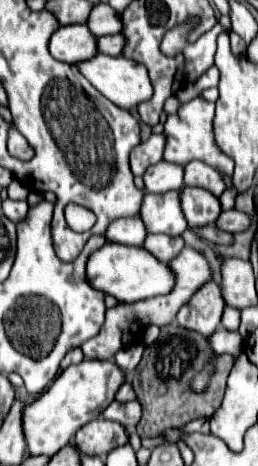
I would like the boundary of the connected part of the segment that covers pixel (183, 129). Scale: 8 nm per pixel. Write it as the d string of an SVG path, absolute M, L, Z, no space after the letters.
M195 97L187 103L181 103L179 109L171 115L167 115L165 121L165 151L163 151L163 161L167 163L175 163L175 165L187 165L191 161L203 161L207 165L211 165L215 171L231 177L233 175L233 161L229 157L223 157L223 153L219 153L215 149L215 139L211 137L211 121L215 117L215 103L205 101L203 97Z

